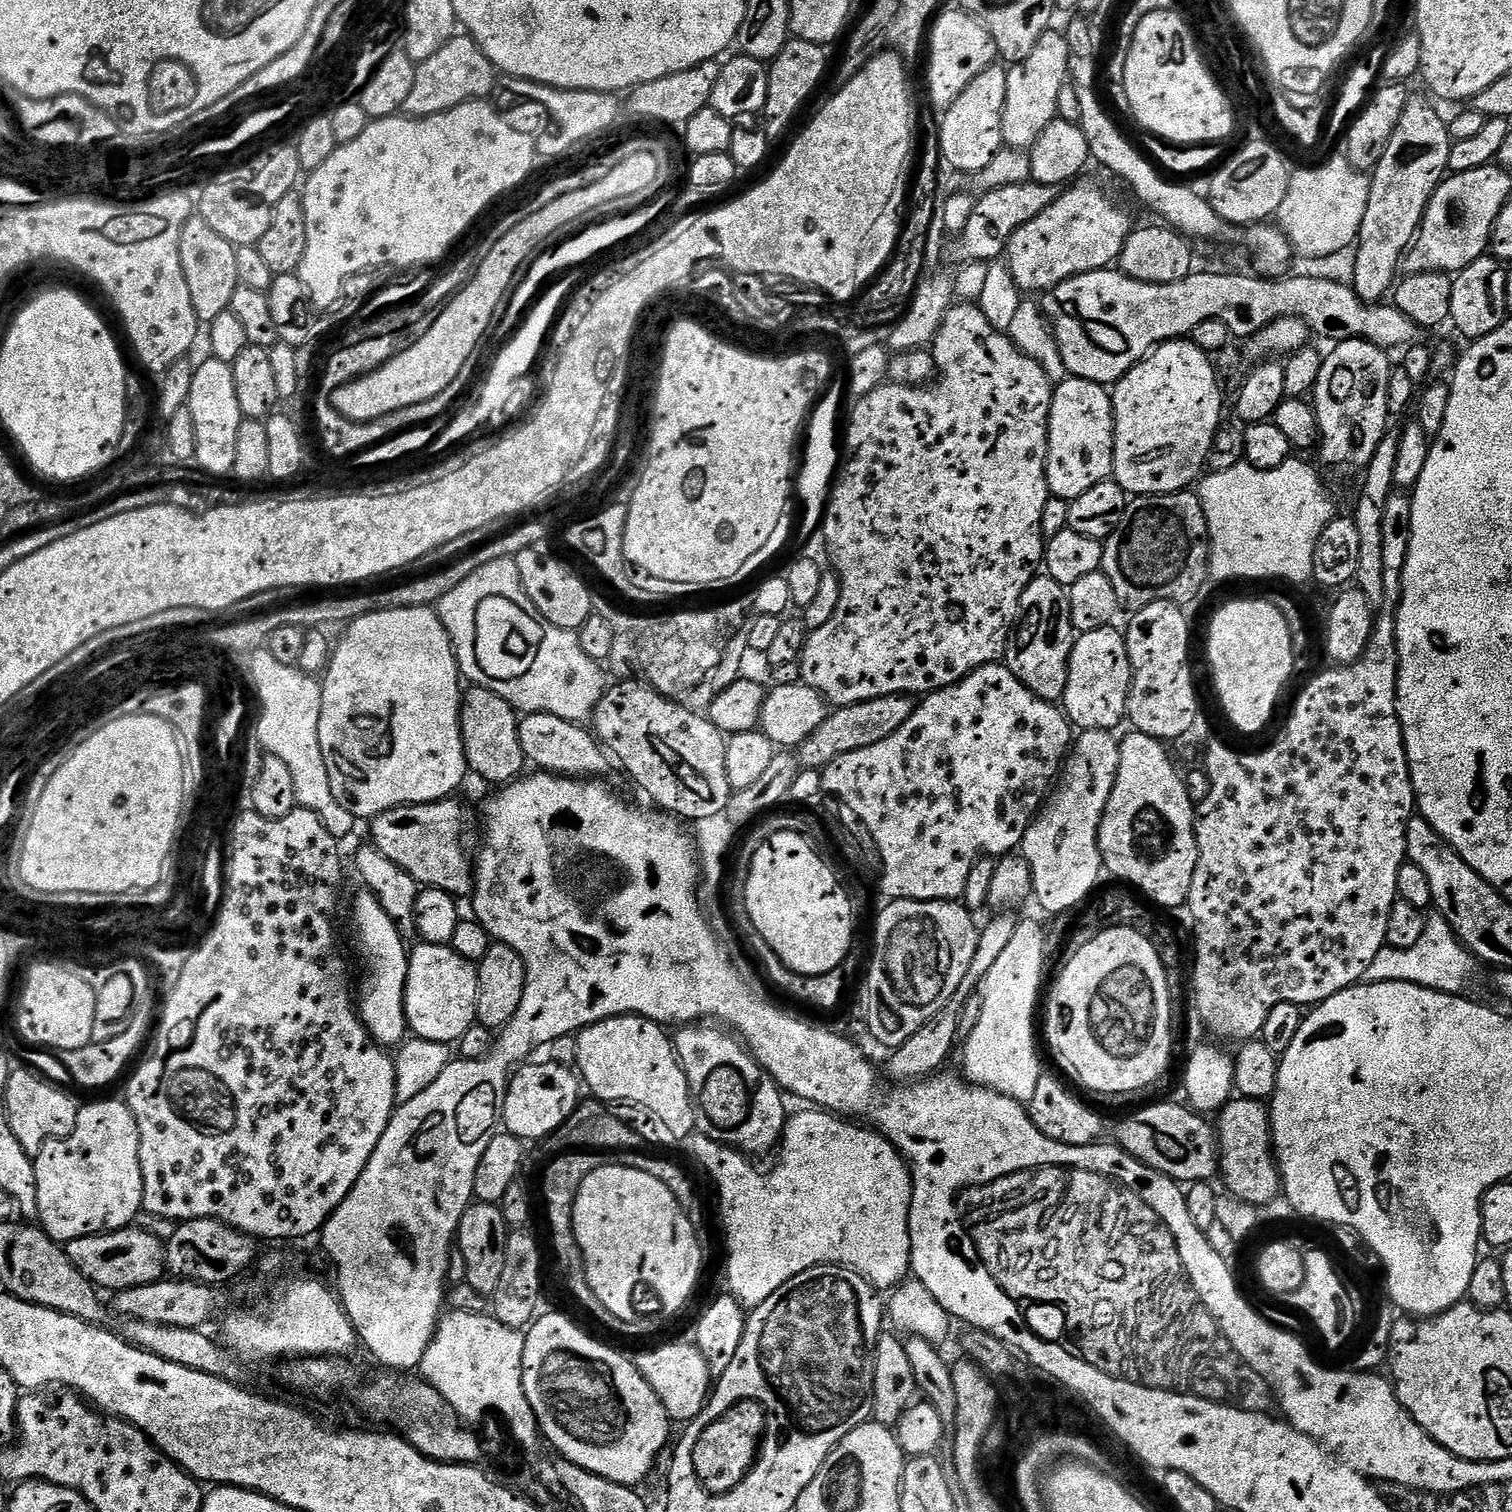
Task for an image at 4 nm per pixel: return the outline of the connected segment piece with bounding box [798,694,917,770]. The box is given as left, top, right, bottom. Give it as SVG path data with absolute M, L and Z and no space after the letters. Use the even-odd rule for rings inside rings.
M911 695L883 696L857 704L845 704L829 711L828 717L802 742L798 749L801 765L805 769L823 770L834 758L842 754L850 754L850 750L866 750L866 746L874 746L874 742L882 742L882 738L890 738L894 730L898 730L914 714L917 701Z

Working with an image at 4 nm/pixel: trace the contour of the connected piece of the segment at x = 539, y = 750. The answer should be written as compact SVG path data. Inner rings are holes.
M527 713L520 720L520 741L525 761L529 765L537 764L535 766L537 769L558 776L603 777L603 772L608 768L609 757L606 755L605 749L598 743L597 737L589 729L588 733L586 729L587 727L563 720L554 714Z

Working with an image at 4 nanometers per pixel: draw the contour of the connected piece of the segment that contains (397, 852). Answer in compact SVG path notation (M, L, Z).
M456 798L395 807L373 817L369 827L374 838L373 847L406 870L421 887L446 890L457 898L472 894L474 866L464 846L468 812Z

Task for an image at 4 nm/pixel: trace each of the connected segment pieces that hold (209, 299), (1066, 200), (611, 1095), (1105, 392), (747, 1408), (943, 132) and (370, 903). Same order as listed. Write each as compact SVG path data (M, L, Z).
M198 214L192 215L182 230L178 258L182 258L182 274L186 274L190 302L194 302L194 314L200 319L201 325L211 324L214 318L218 318L218 314L228 311L230 298L234 298L234 290L240 285L236 249L236 245L226 242L226 238L216 233L207 224L206 218Z
M1073 183L1067 190L1061 191L1060 197L1046 206L1038 218L1030 218L1030 222L1026 222L1026 226L1019 228L1010 238L1006 261L1021 293L1043 294L1072 276L1112 268L1119 261L1128 236L1134 231L1134 223L1127 210L1118 201L1111 200L1098 185L1080 183Z
M612 1016L588 1028L581 1028L578 1042L578 1058L575 1067L583 1087L588 1088L593 1097L601 1102L629 1100L632 1104L641 1104L648 1112L653 1112L660 1119L660 1124L672 1136L687 1141L696 1132L696 1115L692 1109L692 1095L686 1082L684 1067L676 1056L673 1041L663 1027L644 1016Z
M1065 378L1055 385L1048 419L1048 491L1055 499L1071 502L1090 486L1112 476L1112 451L1116 423L1112 417L1112 394L1105 385Z
M743 1400L742 1403L736 1403L722 1418L718 1418L708 1425L708 1428L703 1431L702 1437L695 1444L694 1470L700 1485L709 1495L728 1493L745 1479L759 1455L766 1429L767 1413L760 1404L753 1400Z
M1003 63L991 64L956 101L943 109L940 120L940 152L944 160L956 172L973 174L983 171L1001 149L1005 147L1002 134L1002 118L1006 106L1006 78L1008 68Z
M367 890L361 893L352 908L352 920L356 923L356 936L360 939L360 952L364 955L365 966L368 967L368 977L365 978L360 992L358 988L358 1015L377 1044L399 1046L410 1032L404 1013L409 949L404 937L398 934L398 930L394 930L390 917L386 915L386 910L382 910L376 897Z

